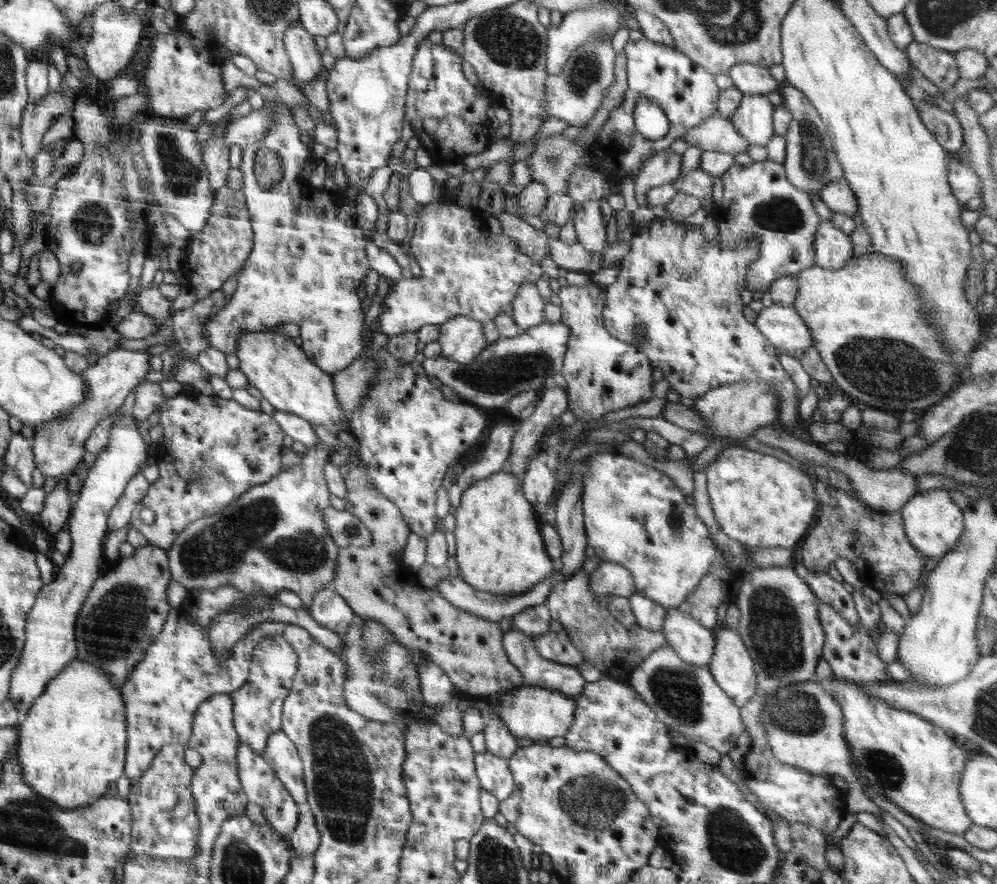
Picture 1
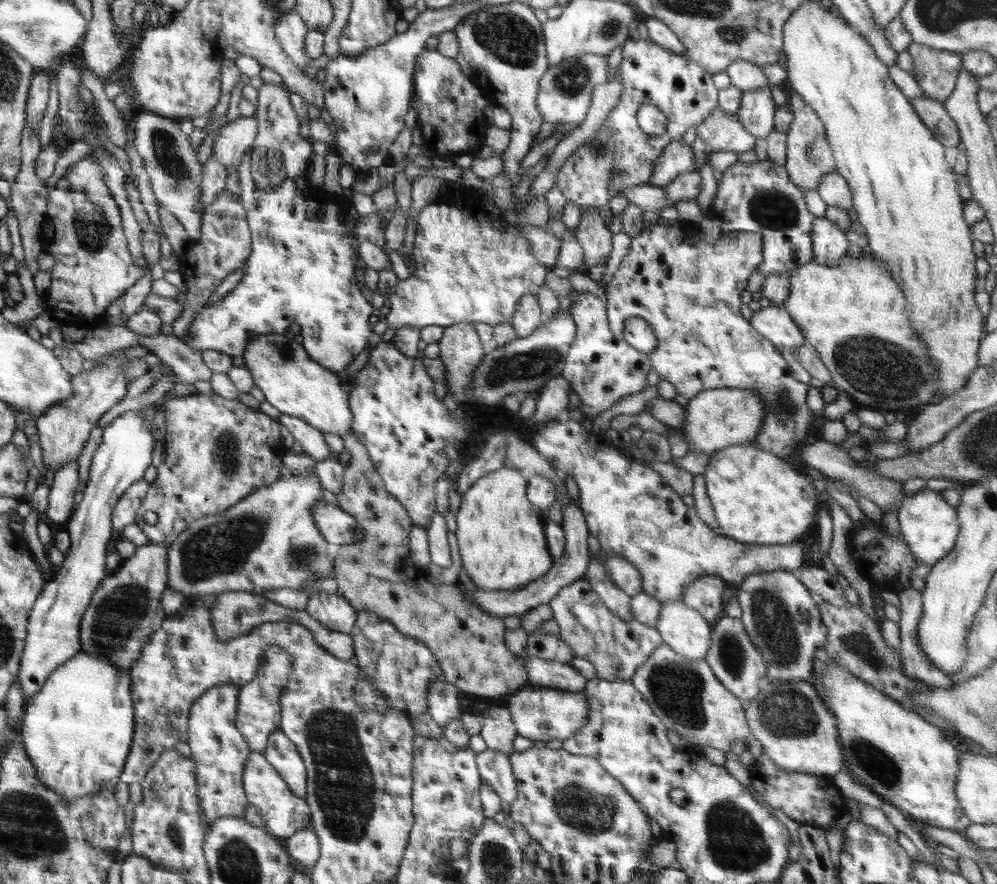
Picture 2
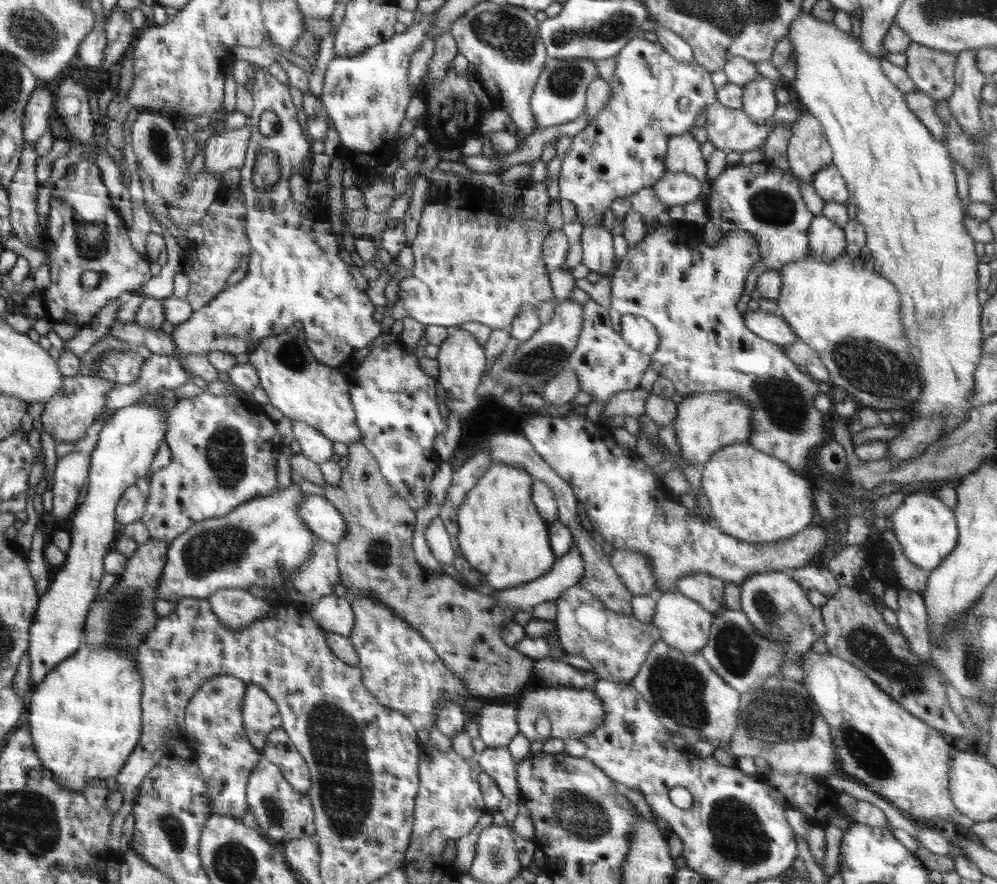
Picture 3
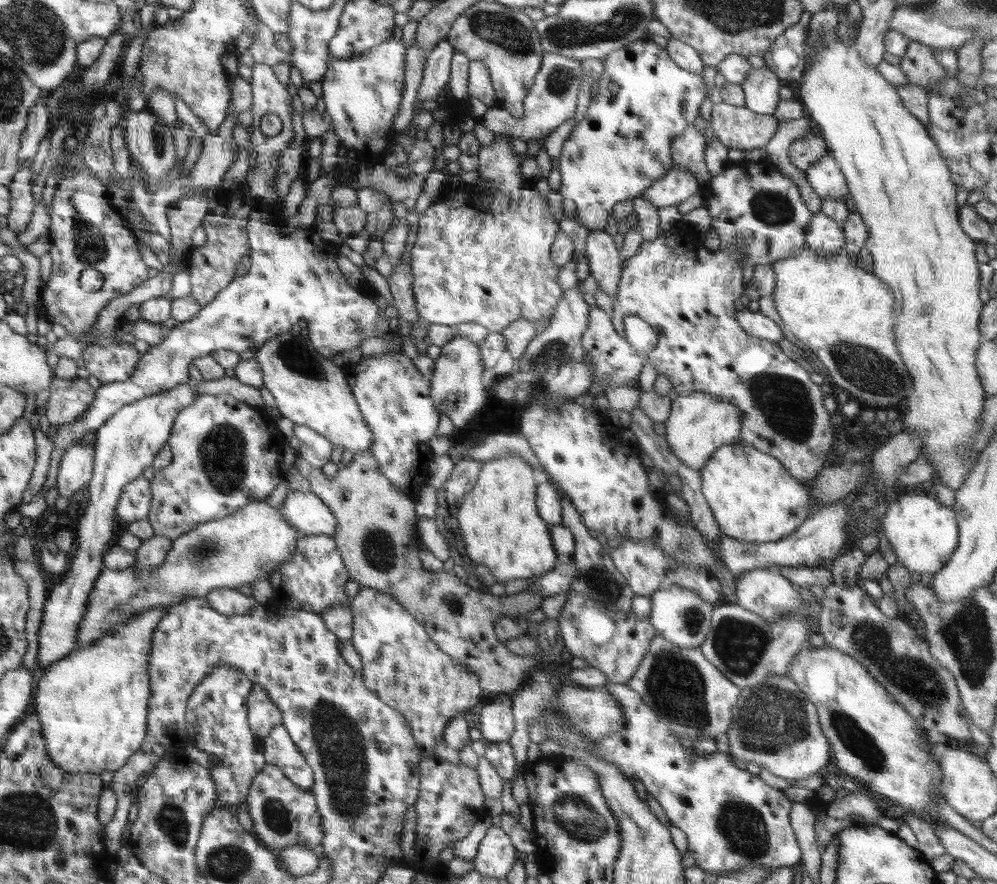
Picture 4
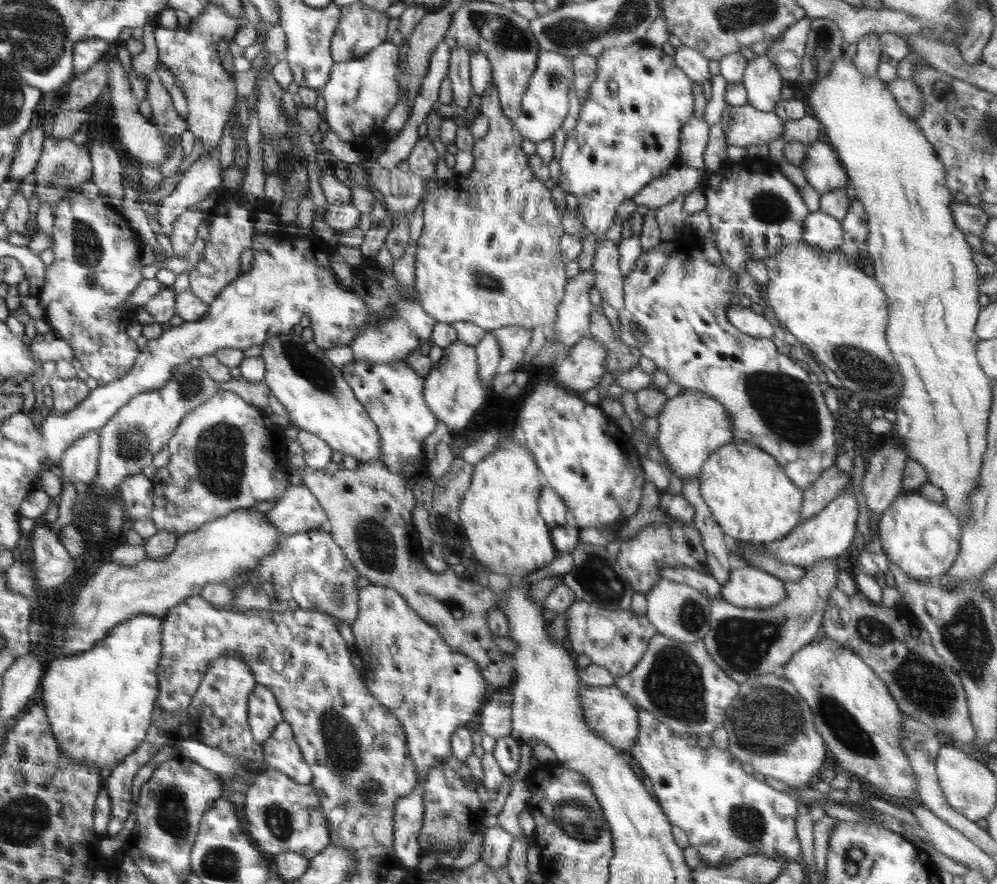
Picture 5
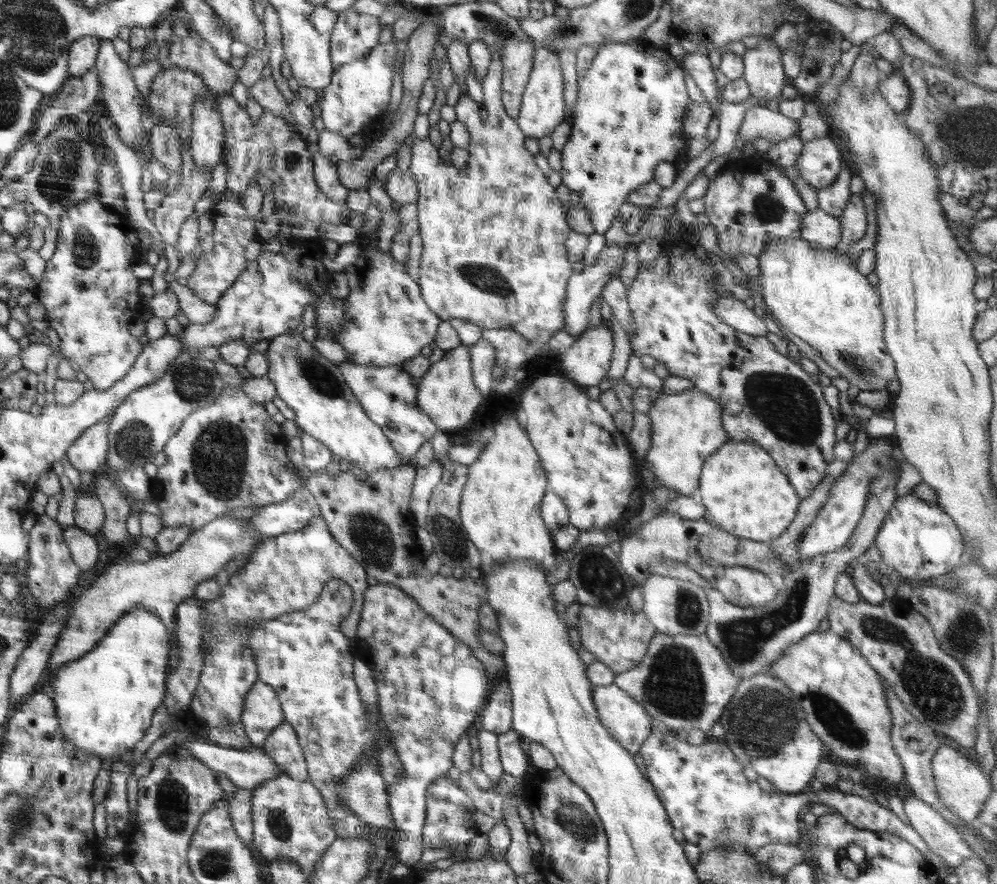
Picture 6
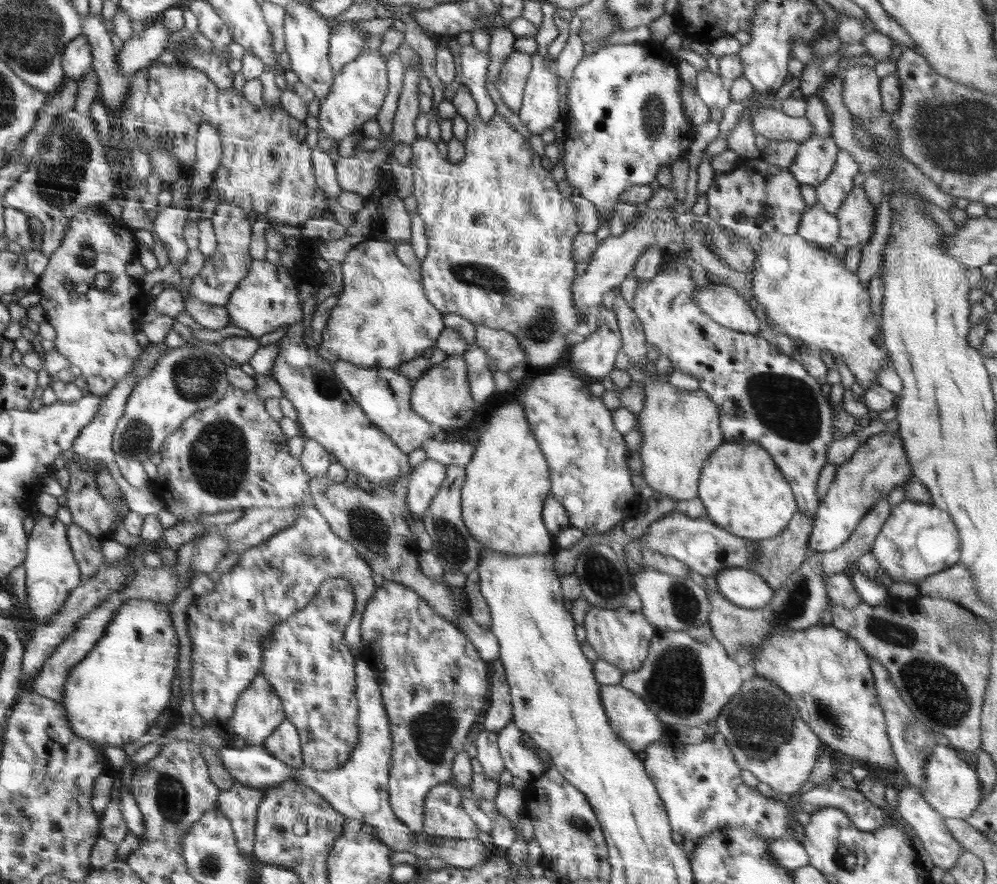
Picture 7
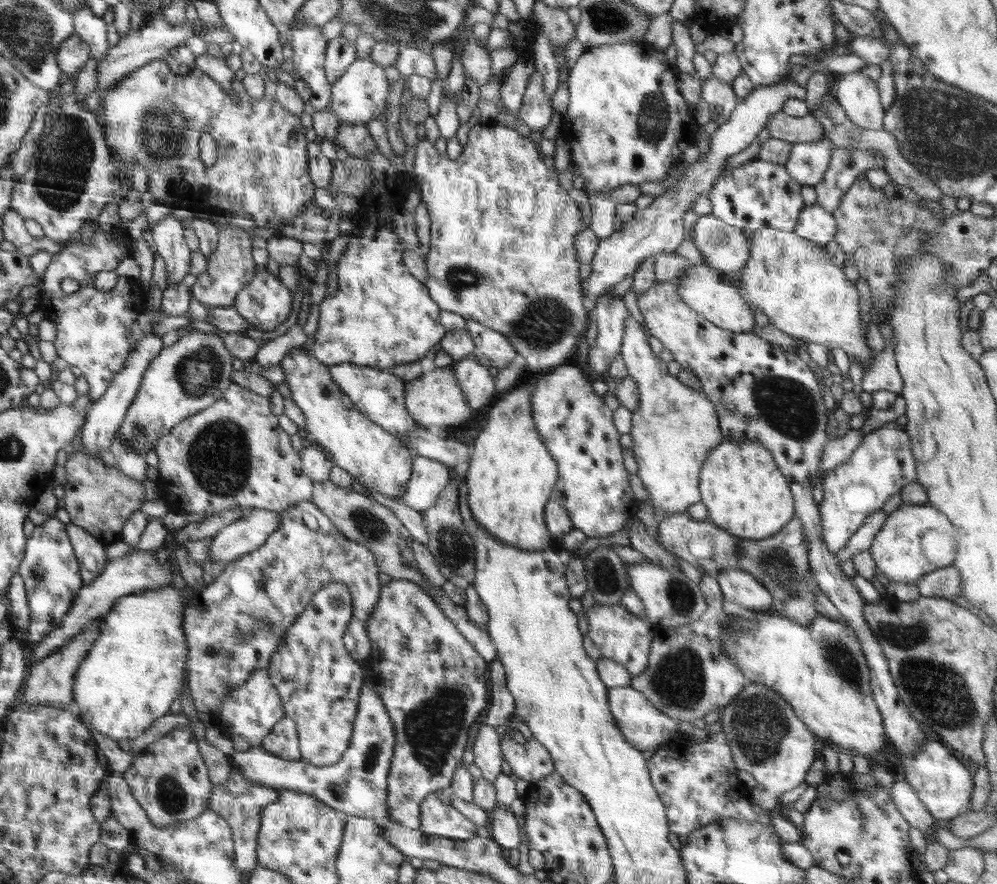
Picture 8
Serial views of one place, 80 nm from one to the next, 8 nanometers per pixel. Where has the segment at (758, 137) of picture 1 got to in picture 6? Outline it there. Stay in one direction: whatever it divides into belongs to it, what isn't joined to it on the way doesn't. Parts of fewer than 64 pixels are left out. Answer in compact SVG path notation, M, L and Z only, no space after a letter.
M764 36L759 39L759 45L754 49L747 49L743 60L743 79L748 83L751 96L757 98L759 102L772 100L782 92L786 86L786 73L783 69L782 56L783 51L774 43L770 43L772 36Z

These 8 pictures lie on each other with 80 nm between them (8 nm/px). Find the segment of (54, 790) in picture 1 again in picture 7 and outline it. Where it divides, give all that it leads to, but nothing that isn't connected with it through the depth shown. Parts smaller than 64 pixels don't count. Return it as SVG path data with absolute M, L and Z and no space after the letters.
M141 598L125 602L106 627L100 642L70 670L66 694L60 703L67 709L70 723L78 737L82 737L84 741L90 741L102 748L104 745L122 748L146 734L157 716L171 702L178 638L168 614L168 607L168 604Z

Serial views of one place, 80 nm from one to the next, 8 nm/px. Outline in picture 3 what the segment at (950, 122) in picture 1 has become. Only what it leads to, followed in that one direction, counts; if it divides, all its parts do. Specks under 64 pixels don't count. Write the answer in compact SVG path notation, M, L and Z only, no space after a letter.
M915 90L904 95L908 108L928 127L935 139L945 140L945 124L936 112L937 102L925 92Z

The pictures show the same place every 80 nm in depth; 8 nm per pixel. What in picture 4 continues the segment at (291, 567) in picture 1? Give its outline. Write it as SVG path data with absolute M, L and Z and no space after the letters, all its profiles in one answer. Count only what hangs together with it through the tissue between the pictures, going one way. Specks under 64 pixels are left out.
M265 500L246 504L224 518L197 524L192 531L185 533L173 541L173 547L170 548L165 562L153 570L149 568L137 570L132 566L126 570L105 568L101 571L99 578L95 580L93 592L87 600L88 610L85 611L85 616L79 626L75 649L89 647L96 640L107 636L107 628L111 624L122 619L130 620L132 616L152 610L154 607L168 608L188 598L205 597L208 592L221 586L236 589L243 584L251 584L254 580L268 579L275 568L293 556L294 545L298 541L298 536L302 534L283 517L280 506L272 507Z

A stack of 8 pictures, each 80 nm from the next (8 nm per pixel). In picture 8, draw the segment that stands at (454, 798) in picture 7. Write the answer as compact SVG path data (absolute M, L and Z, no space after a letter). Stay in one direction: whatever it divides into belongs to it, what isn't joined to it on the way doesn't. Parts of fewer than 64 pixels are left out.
M438 789L426 796L420 805L419 829L427 835L454 840L470 840L476 837L477 826L452 808L450 796L450 789Z

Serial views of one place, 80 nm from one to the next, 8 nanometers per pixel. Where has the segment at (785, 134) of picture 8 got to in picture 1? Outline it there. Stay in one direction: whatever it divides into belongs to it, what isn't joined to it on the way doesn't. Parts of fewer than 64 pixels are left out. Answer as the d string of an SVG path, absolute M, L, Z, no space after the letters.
M718 112L702 124L686 131L681 139L692 148L697 146L703 151L728 152L733 155L743 153L750 146L749 142L738 134L731 121Z

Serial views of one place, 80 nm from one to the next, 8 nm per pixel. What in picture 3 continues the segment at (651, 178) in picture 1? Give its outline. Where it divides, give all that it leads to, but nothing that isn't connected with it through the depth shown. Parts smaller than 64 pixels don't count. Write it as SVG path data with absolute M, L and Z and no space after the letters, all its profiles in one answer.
M690 130L680 136L670 137L664 157L664 173L685 172L694 175L701 183L704 182L707 165L700 152L700 145Z

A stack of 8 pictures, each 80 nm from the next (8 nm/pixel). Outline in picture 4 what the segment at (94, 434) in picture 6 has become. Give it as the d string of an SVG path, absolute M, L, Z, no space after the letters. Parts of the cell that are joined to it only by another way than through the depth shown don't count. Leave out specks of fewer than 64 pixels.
M78 443L64 451L55 486L58 491L55 502L57 512L66 511L71 503L71 496L87 486L93 473L94 453L94 447Z

